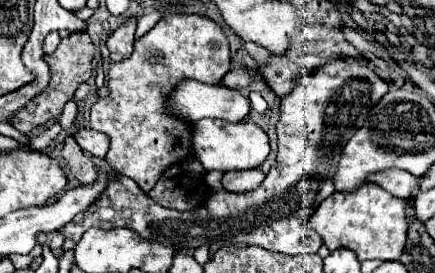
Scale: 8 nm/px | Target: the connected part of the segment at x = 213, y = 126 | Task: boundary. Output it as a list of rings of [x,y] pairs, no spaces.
[[[201,119],[193,127],[193,153],[207,171],[233,171],[255,169],[269,155],[269,137],[253,121],[227,123],[221,119]]]

